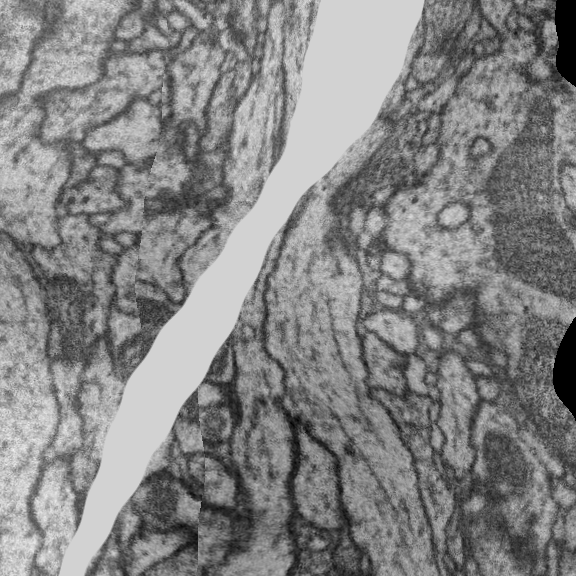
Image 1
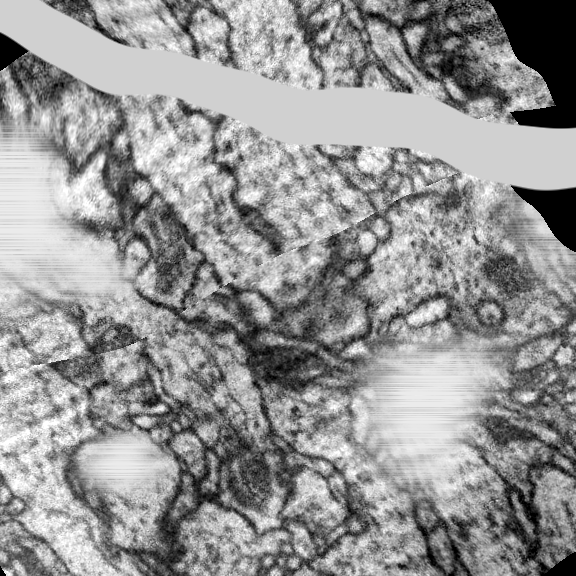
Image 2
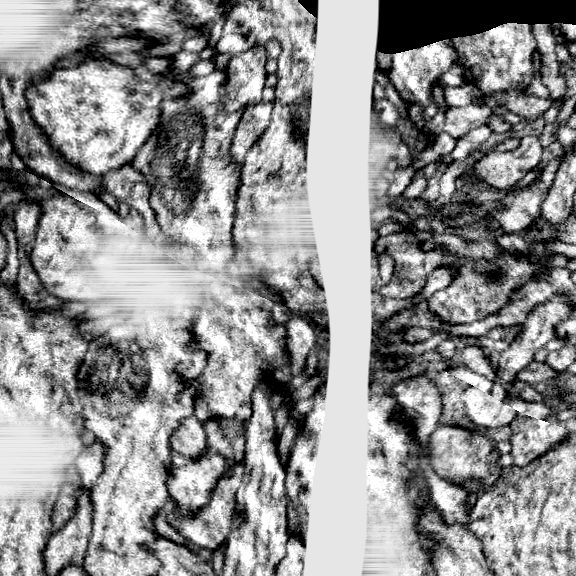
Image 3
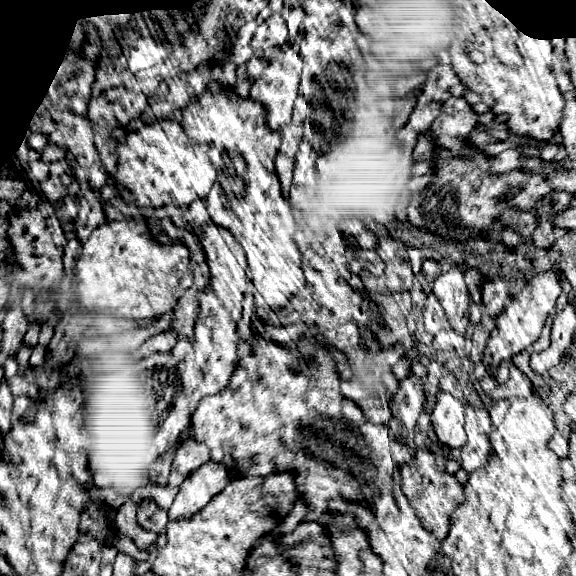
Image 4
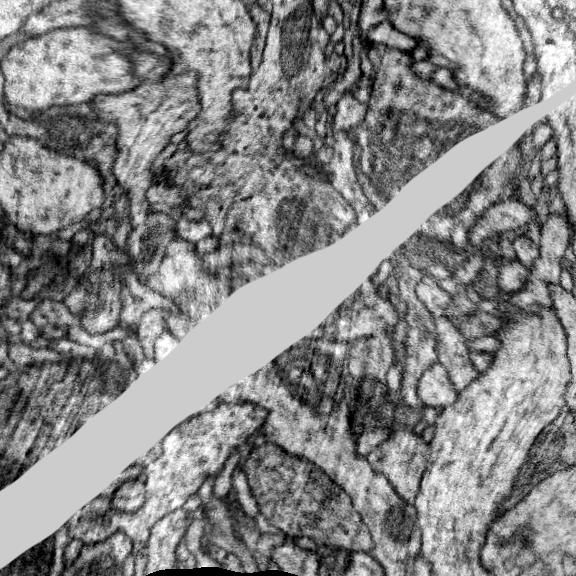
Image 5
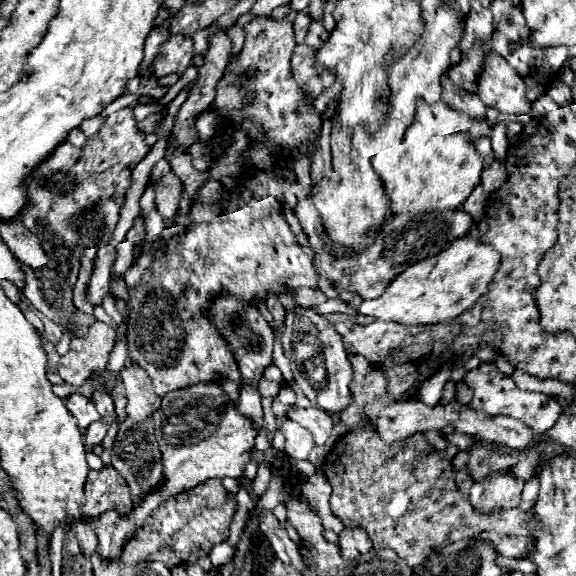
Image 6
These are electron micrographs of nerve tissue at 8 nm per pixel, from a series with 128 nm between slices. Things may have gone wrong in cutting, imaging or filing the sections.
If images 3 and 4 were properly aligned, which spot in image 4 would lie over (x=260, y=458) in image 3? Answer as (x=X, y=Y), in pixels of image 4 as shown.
(x=272, y=490)

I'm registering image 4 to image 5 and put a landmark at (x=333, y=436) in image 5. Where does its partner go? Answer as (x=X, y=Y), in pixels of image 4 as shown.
(x=374, y=526)

